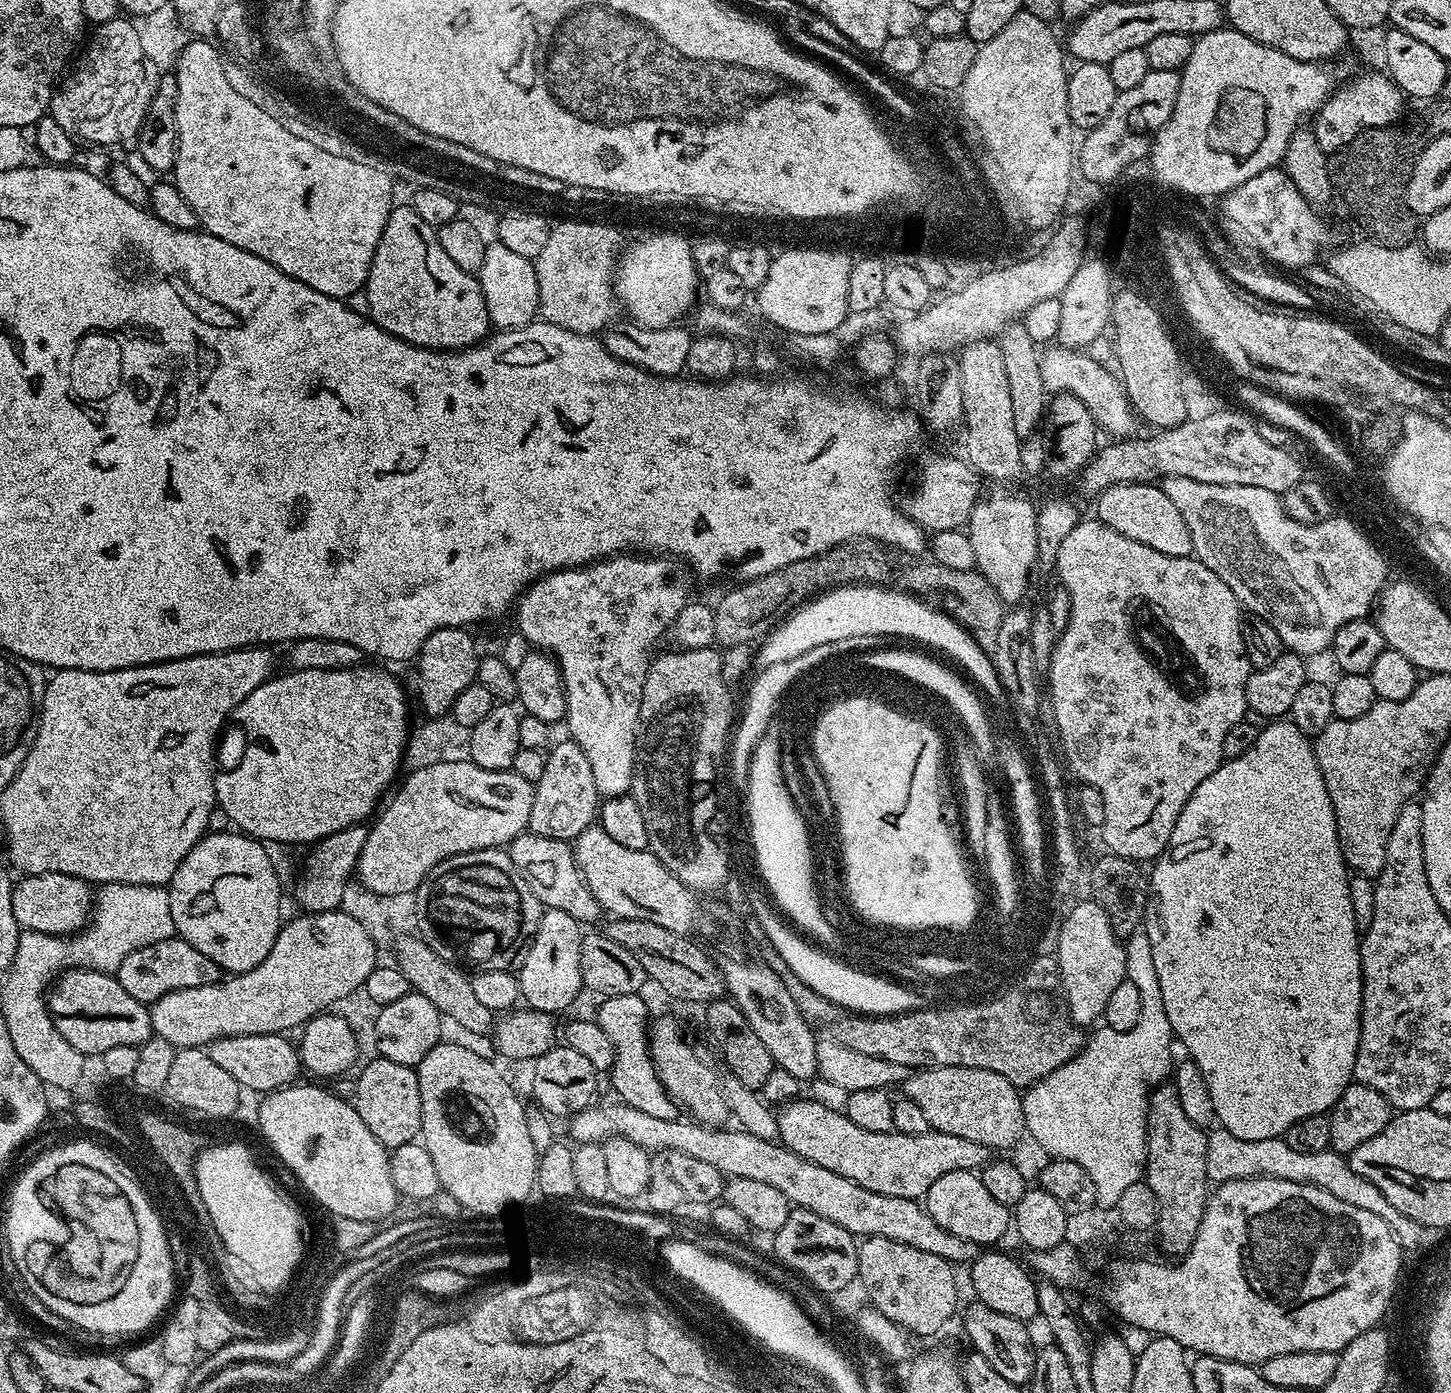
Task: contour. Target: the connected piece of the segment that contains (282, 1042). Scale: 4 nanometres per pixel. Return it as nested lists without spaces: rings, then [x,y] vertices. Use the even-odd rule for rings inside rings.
[[[250,1034],[249,1036],[227,1036],[221,1040],[215,1040],[207,1045],[206,1051],[214,1063],[234,1082],[240,1084],[241,1089],[259,1094],[274,1092],[278,1088],[287,1088],[297,1079],[302,1072],[300,1054],[295,1043],[288,1041],[284,1034]],[[296,1076],[296,1077],[295,1077]]]

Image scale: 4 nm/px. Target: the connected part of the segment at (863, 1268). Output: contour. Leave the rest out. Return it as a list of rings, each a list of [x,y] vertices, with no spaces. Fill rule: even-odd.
[[[869,1236],[858,1244],[858,1284],[868,1291],[871,1307],[878,1309],[890,1322],[904,1329],[905,1333],[916,1336],[932,1336],[956,1312],[956,1272],[957,1269],[938,1254],[926,1254],[926,1250],[914,1250],[902,1242],[890,1238]]]

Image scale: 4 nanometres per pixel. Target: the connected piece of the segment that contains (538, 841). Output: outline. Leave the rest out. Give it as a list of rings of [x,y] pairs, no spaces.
[[[525,830],[513,838],[511,844],[507,845],[506,851],[514,866],[518,866],[522,878],[526,878],[526,886],[534,890],[534,894],[545,909],[566,910],[570,918],[574,918],[582,926],[592,926],[588,924],[594,923],[599,916],[602,916],[600,904],[594,898],[594,894],[590,894],[578,870],[572,853],[572,844],[569,841],[542,838]]]

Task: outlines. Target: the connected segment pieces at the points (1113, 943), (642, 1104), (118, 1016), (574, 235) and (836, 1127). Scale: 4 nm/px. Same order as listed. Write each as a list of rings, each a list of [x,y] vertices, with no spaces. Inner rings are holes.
[[[1077,899],[1066,915],[1060,921],[1055,953],[1064,1003],[1068,1005],[1068,1017],[1076,1024],[1095,1025],[1104,1015],[1110,994],[1127,977],[1125,941],[1114,934],[1106,910],[1096,900]]]
[[[618,994],[606,996],[599,1001],[600,1009],[594,1014],[594,1021],[602,1028],[614,1050],[613,1066],[610,1071],[612,1088],[617,1092],[619,1103],[634,1106],[642,1114],[651,1114],[653,1118],[675,1120],[678,1106],[668,1097],[658,1074],[654,1070],[652,1055],[648,1049],[650,1015],[648,1004],[640,994]]]
[[[74,968],[61,972],[46,996],[54,1026],[85,1058],[98,1058],[113,1046],[139,1046],[154,1035],[149,1005],[130,998],[115,975]]]
[[[581,224],[561,227],[551,239],[546,239],[546,247],[534,261],[543,323],[583,336],[603,333],[609,327],[613,319],[613,275],[622,252],[621,240],[620,232],[614,234],[607,228]]]
[[[797,1098],[779,1105],[776,1122],[780,1131],[779,1143],[797,1152],[804,1160],[814,1162],[818,1166],[826,1166],[826,1170],[834,1170],[834,1174],[842,1174],[842,1178],[850,1178],[858,1182],[858,1186],[866,1186],[866,1190],[874,1190],[874,1194],[886,1194],[890,1198],[910,1198],[920,1200],[927,1197],[930,1186],[942,1178],[942,1174],[951,1172],[976,1172],[989,1163],[989,1149],[978,1142],[970,1142],[966,1138],[954,1138],[954,1134],[942,1134],[929,1130],[926,1134],[907,1136],[898,1131],[875,1132],[862,1130],[862,1126],[854,1126],[843,1111],[827,1108],[820,1100],[804,1100]]]

